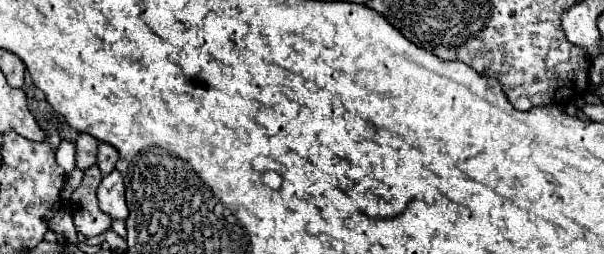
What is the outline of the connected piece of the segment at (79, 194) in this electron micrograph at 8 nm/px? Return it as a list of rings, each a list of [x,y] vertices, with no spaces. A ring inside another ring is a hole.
[[[97,165],[85,171],[81,185],[75,189],[73,201],[73,219],[75,227],[83,237],[95,237],[105,233],[111,227],[111,217],[107,217],[97,205],[97,187],[101,183],[101,171]]]

